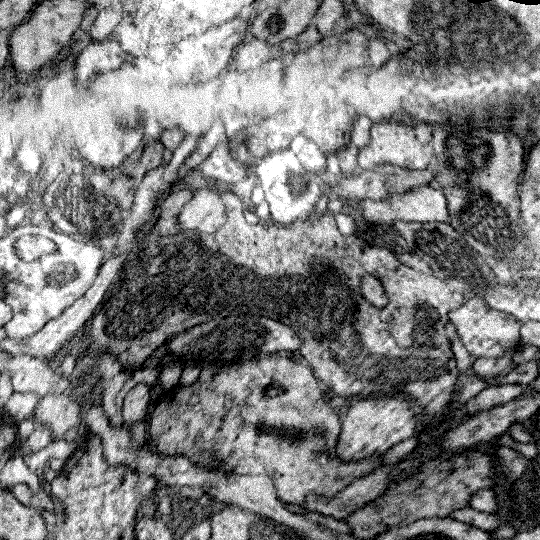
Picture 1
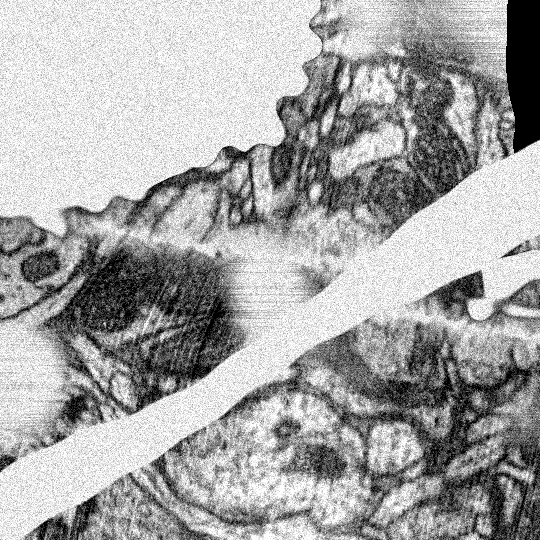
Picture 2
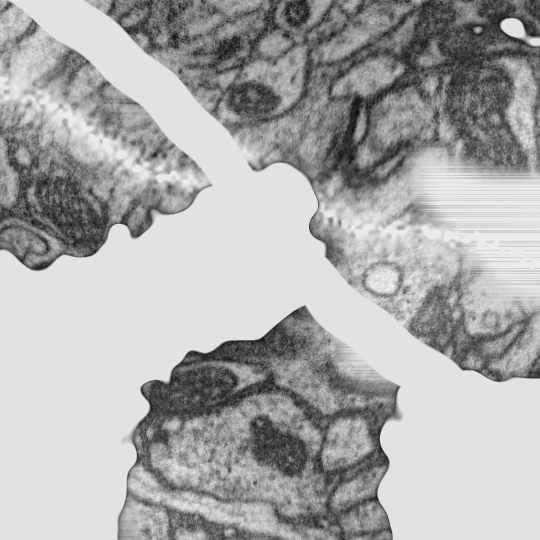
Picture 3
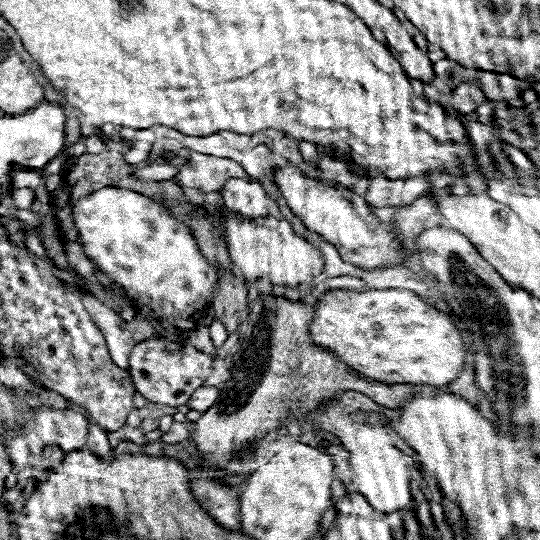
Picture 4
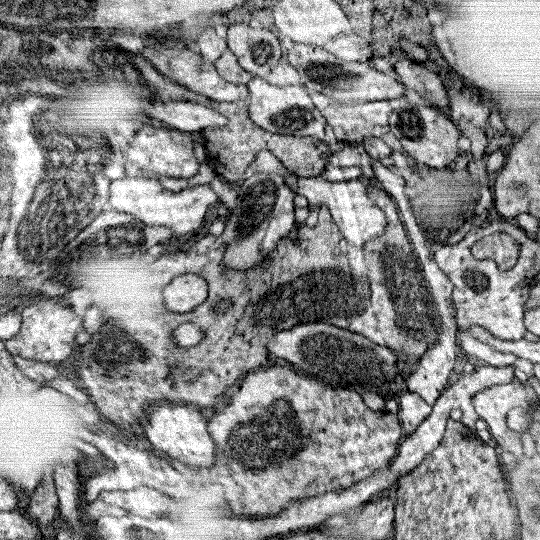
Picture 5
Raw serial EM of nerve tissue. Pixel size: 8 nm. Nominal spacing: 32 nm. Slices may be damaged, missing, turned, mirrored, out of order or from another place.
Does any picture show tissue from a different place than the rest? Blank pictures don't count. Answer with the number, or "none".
4

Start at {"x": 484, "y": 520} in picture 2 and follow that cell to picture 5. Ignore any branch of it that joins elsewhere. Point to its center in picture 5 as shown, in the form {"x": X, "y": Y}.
{"x": 135, "y": 467}

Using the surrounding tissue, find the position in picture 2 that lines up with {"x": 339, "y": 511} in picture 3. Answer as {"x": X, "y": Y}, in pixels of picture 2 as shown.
{"x": 389, "y": 519}

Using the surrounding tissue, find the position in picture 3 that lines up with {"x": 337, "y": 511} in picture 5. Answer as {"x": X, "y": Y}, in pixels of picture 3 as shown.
{"x": 232, "y": 521}

